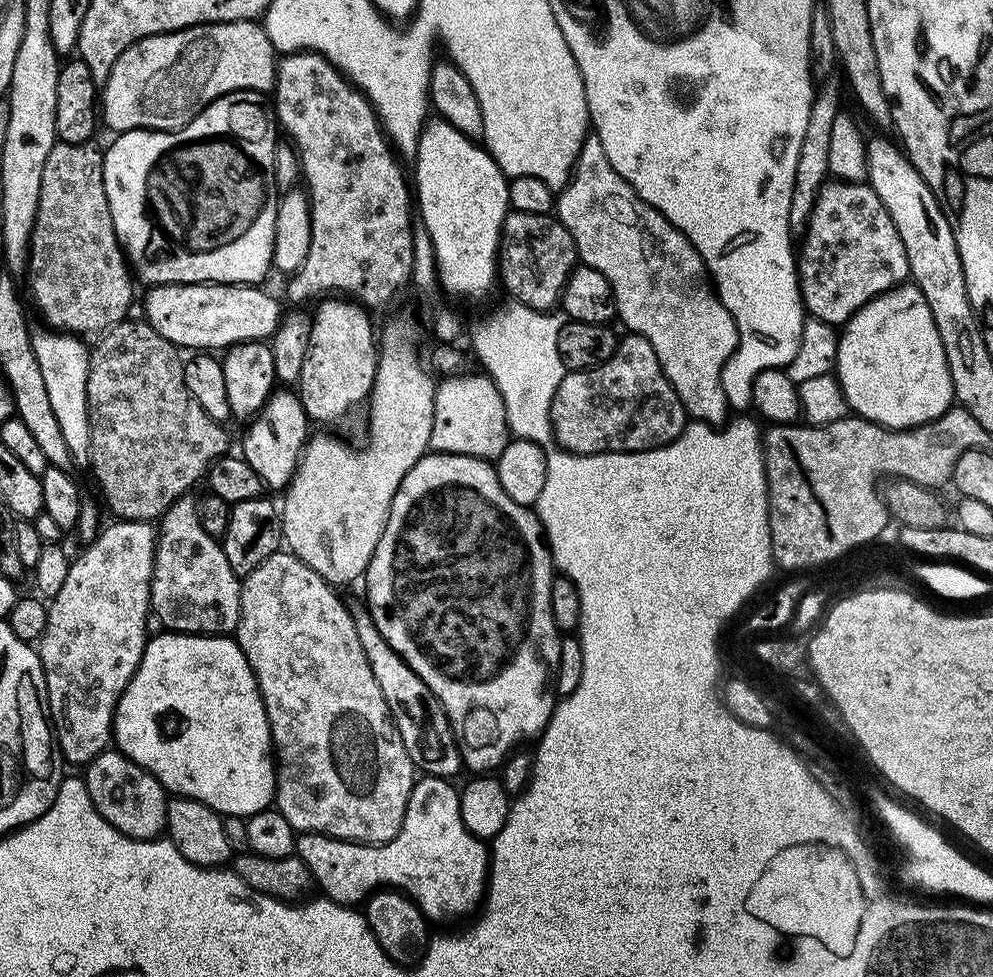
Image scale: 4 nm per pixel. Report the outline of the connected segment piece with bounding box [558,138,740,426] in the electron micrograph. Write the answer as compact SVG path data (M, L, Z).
M589 138L584 142L584 148L580 151L580 159L576 161L574 175L568 182L567 188L559 193L560 196L560 212L558 211L558 219L568 227L568 233L572 235L572 241L576 243L577 257L583 263L589 264L594 270L598 270L598 274L602 274L606 278L606 282L610 284L612 291L612 300L616 303L616 316L625 324L629 333L646 338L646 342L650 342L650 346L654 346L654 354L658 354L658 362L662 366L662 370L666 374L666 378L674 386L674 390L678 394L678 398L684 403L685 413L693 421L701 424L711 424L720 426L729 419L728 416L728 396L724 393L724 383L726 377L724 367L726 362L736 353L736 343L740 341L738 338L738 330L734 318L730 314L730 310L726 310L726 306L716 294L714 281L708 271L708 267L704 264L704 259L698 254L698 250L674 225L667 220L664 215L654 206L647 204L640 197L631 184L627 184L619 174L614 170L614 166L610 166L610 162L606 158L606 154L602 150L600 141L595 138Z

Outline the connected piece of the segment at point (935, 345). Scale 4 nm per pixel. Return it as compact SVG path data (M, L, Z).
M915 282L896 285L869 304L859 308L843 325L839 333L834 375L840 381L840 389L855 415L881 424L884 428L917 428L938 418L947 408L953 407L950 366L946 362L946 350L926 302L926 294Z

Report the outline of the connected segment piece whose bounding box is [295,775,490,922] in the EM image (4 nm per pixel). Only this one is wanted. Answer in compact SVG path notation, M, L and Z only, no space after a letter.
M421 775L413 783L398 834L384 844L361 844L355 840L336 840L332 836L317 836L314 832L305 832L296 837L295 855L306 862L312 872L315 887L321 888L324 891L321 893L329 900L356 906L383 886L385 889L404 893L432 922L452 920L467 912L475 913L481 907L488 887L490 848L485 841L466 830L466 822L462 822L460 813L460 793L455 787L452 789L452 786L449 781L437 776Z

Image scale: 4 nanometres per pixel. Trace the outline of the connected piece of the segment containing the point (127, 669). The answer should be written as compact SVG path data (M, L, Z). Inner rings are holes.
M117 519L116 524L112 524L103 529L99 536L84 548L85 552L80 557L73 559L68 566L66 582L62 585L62 590L58 590L56 596L51 597L47 605L48 622L45 626L43 635L38 640L38 651L42 670L46 678L46 694L48 695L48 715L52 722L52 731L56 746L61 757L64 756L72 764L87 766L92 763L92 759L105 751L113 739L112 719L116 713L116 707L120 701L120 695L126 690L132 675L138 670L140 659L144 653L144 646L148 643L150 637L148 634L148 618L150 615L150 605L152 603L152 575L154 574L154 558L156 557L156 537L157 529L151 523L141 522L138 520L121 520Z

